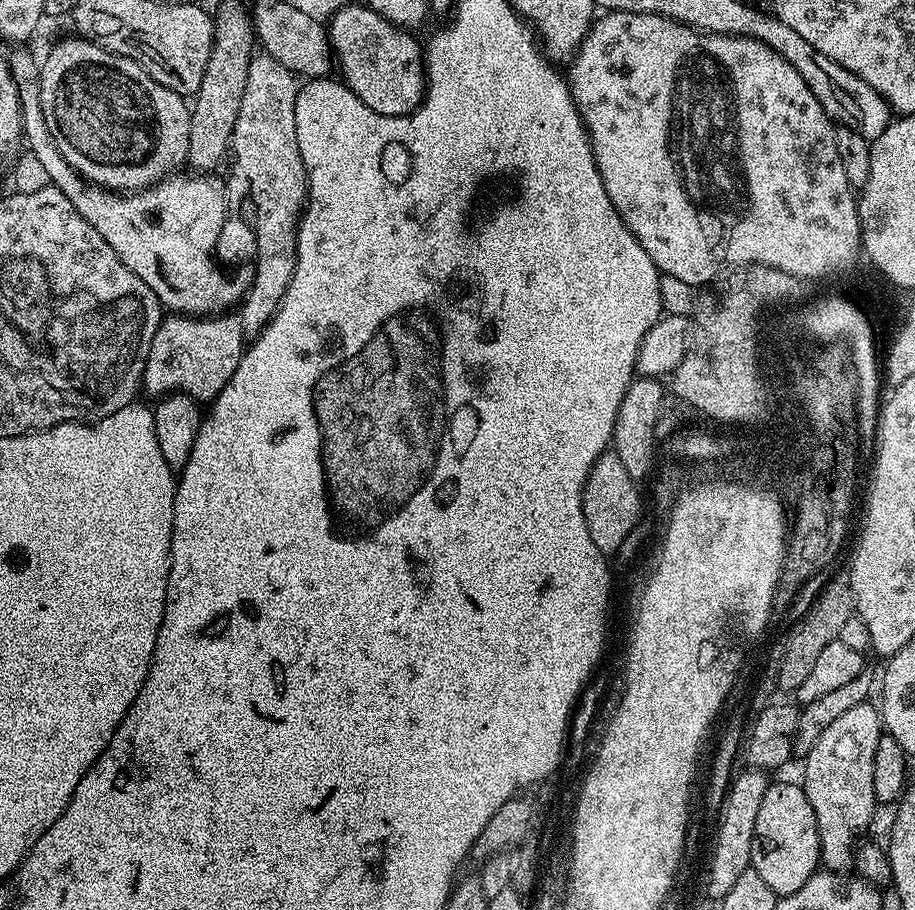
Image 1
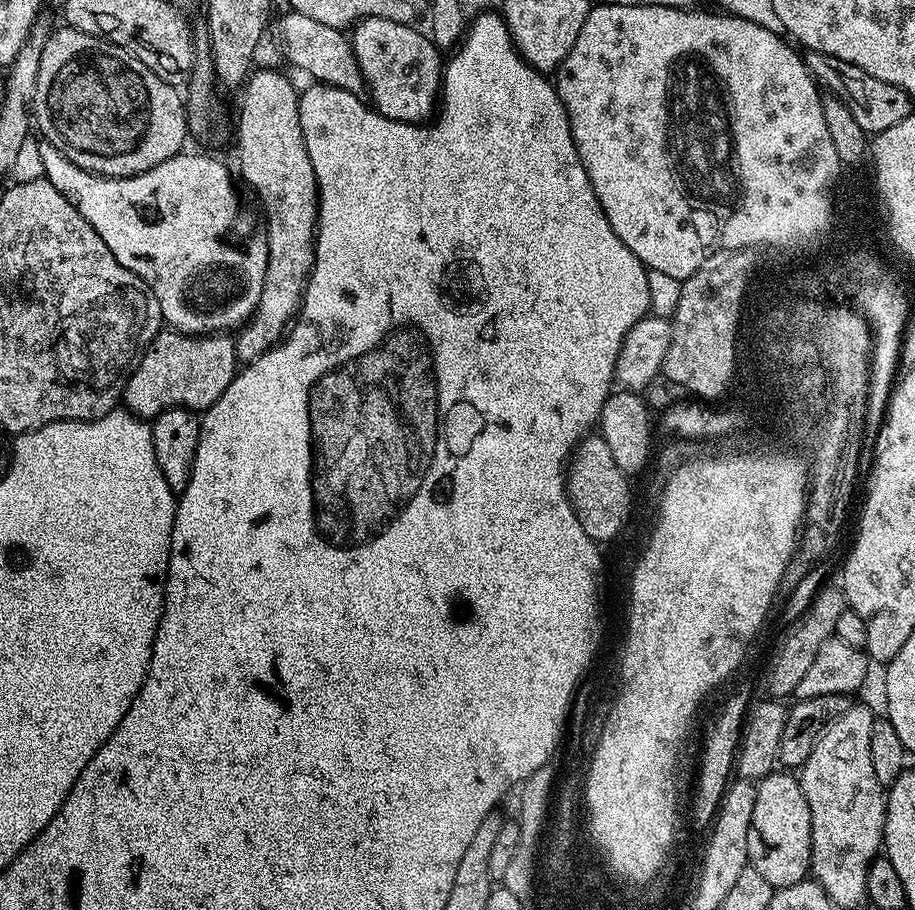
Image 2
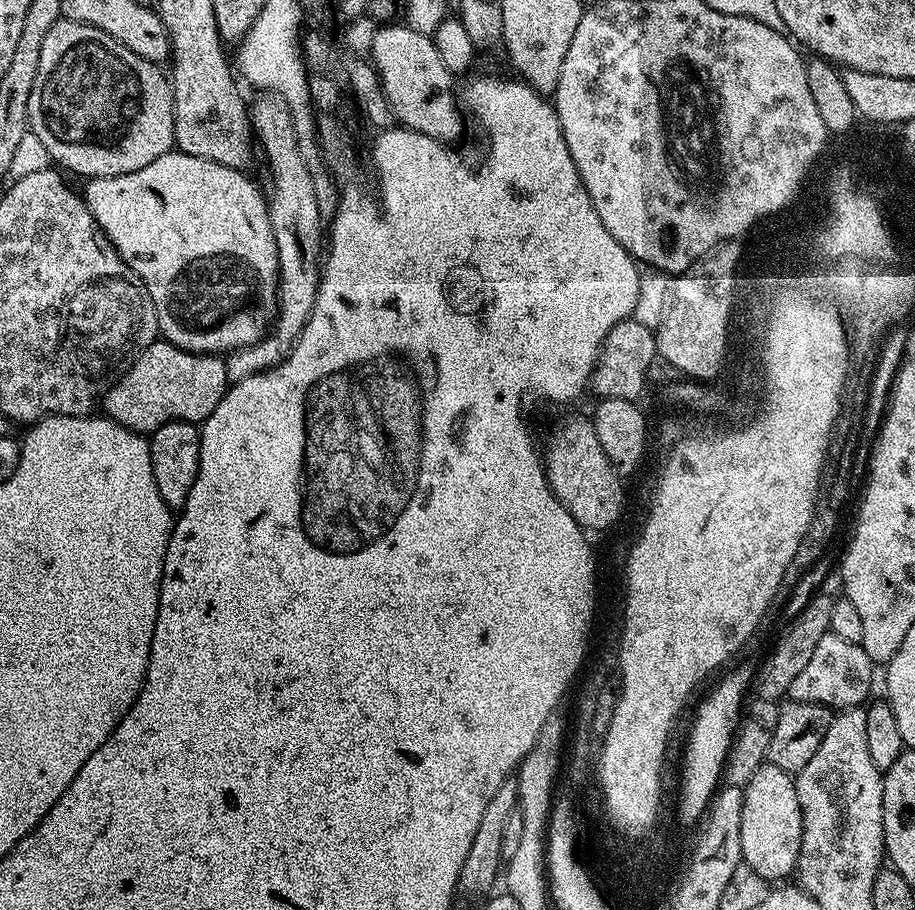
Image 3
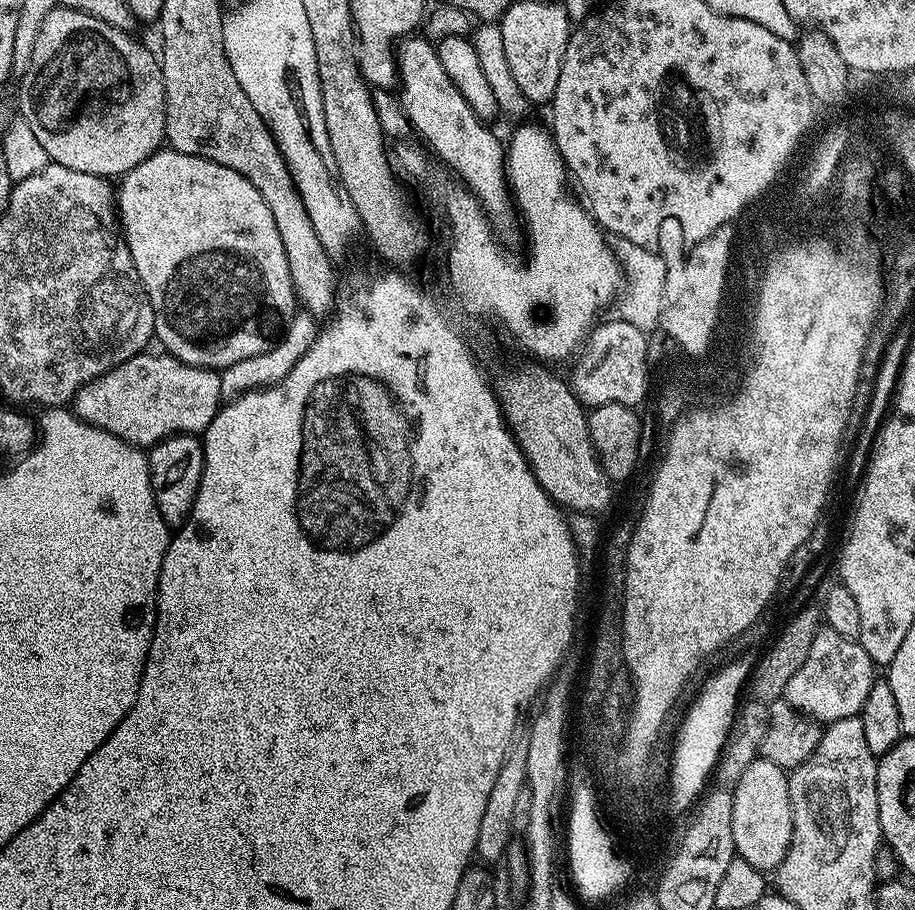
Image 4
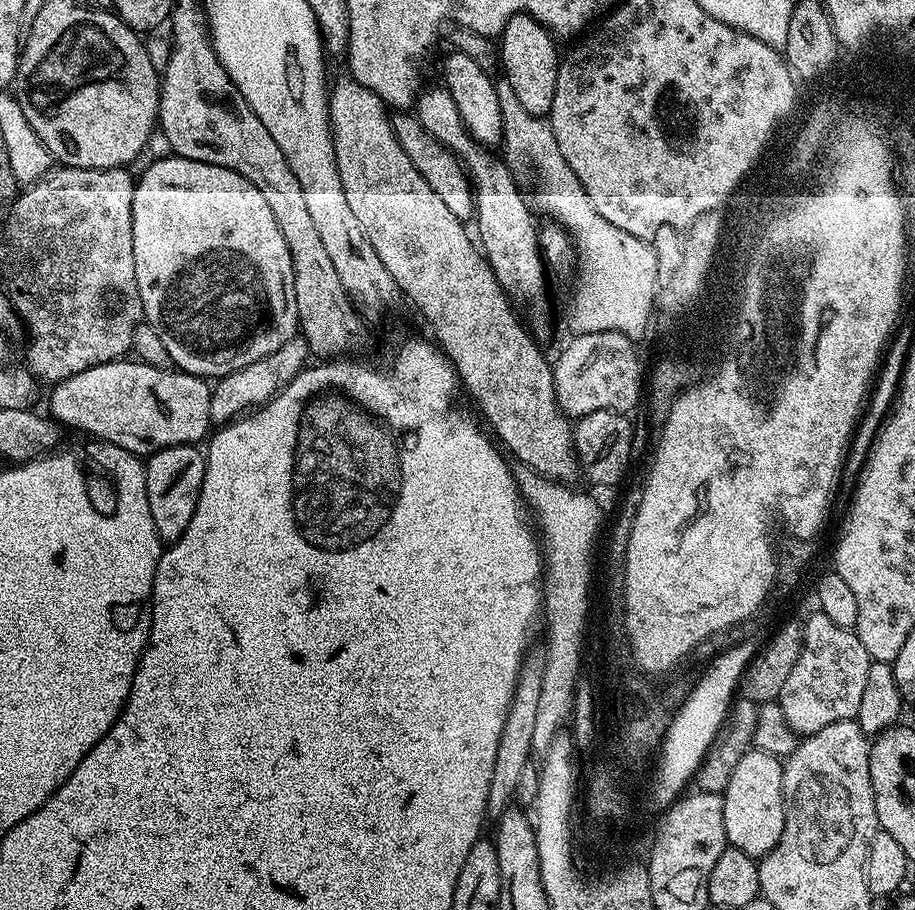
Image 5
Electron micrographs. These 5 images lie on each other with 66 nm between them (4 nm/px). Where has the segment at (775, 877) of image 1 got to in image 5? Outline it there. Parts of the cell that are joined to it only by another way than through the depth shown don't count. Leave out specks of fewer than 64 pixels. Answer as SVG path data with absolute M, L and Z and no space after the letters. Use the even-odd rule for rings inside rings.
M749 750L734 766L734 774L730 774L730 782L722 794L722 818L726 826L726 838L729 845L742 854L753 858L764 856L782 838L784 825L784 799L782 798L782 774L784 765L781 757L771 756L765 752Z

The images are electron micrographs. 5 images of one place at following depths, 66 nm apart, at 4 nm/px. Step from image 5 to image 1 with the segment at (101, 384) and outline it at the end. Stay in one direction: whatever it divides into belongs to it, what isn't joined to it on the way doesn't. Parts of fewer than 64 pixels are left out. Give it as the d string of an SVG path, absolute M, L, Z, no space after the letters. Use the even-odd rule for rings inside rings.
M221 314L207 318L165 315L150 342L143 391L148 391L152 398L181 391L197 402L211 402L224 389L226 382L234 378L234 370L238 370L245 347L246 337L239 315Z

